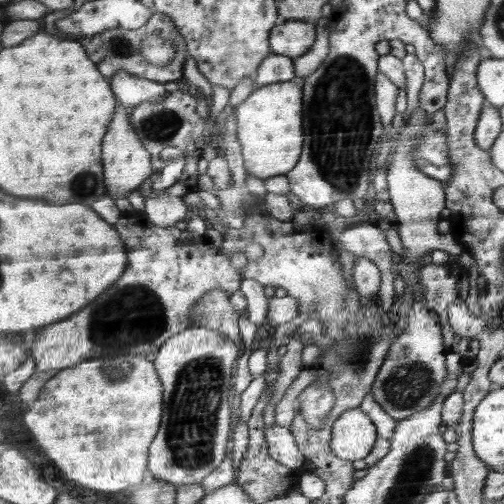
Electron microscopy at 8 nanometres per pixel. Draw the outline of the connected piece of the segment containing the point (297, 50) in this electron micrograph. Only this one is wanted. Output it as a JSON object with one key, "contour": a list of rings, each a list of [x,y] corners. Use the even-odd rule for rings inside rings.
{"contour":[[[286,21],[271,30],[271,54],[288,56],[293,60],[303,57],[314,46],[318,27],[306,21]]]}

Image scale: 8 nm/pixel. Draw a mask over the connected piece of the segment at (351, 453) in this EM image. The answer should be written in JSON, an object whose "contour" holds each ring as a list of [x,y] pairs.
{"contour":[[[360,408],[347,411],[336,420],[331,434],[332,452],[342,461],[366,458],[376,442],[374,420]]]}

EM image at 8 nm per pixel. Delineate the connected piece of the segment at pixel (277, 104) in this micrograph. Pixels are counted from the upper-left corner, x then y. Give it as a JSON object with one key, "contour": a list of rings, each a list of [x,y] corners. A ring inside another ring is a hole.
{"contour":[[[276,82],[252,91],[252,94],[234,110],[236,138],[240,143],[247,175],[258,179],[286,175],[300,158],[304,132],[302,128],[302,97],[300,83]]]}

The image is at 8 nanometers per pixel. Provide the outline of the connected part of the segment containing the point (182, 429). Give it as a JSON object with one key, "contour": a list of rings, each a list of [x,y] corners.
{"contour":[[[206,326],[176,334],[158,351],[155,360],[164,378],[164,430],[160,430],[150,458],[150,472],[178,486],[203,483],[226,459],[234,412],[230,388],[238,346],[228,334]]]}

